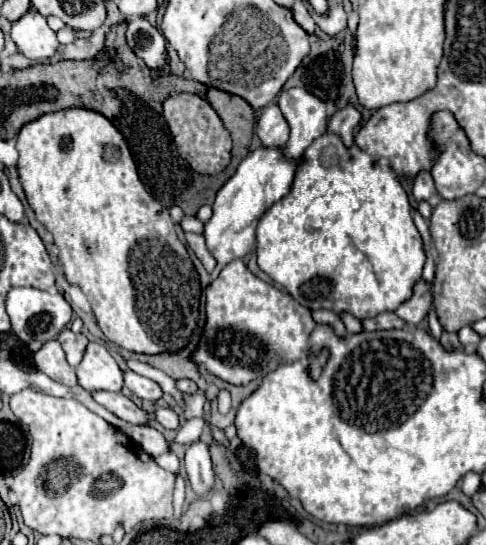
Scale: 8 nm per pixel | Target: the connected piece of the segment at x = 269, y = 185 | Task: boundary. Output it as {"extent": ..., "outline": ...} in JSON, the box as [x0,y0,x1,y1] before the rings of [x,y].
{"extent":[204,146,296,280],"outline":[[[262,146],[250,152],[240,162],[236,174],[218,190],[212,206],[212,218],[204,222],[206,246],[210,254],[216,258],[216,268],[211,273],[212,280],[218,277],[226,264],[230,264],[236,258],[246,258],[252,252],[256,244],[254,232],[260,218],[276,200],[288,194],[294,170],[296,170],[296,162],[286,160],[282,156],[282,150]]]}

